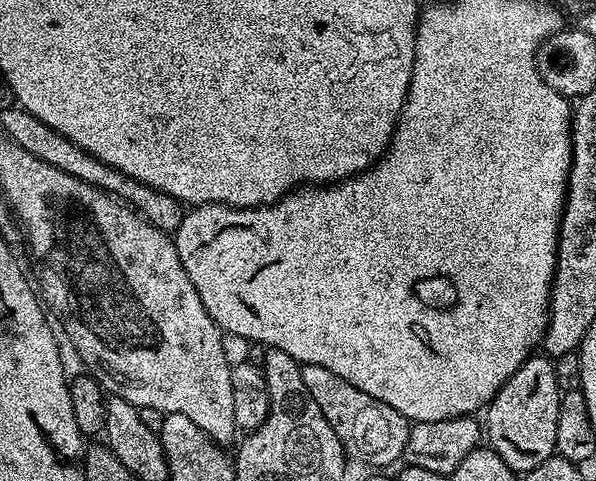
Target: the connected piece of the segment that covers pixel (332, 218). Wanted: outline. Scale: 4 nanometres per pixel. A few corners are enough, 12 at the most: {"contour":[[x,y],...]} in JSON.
{"contour":[[540,75],[174,233],[221,332],[412,423],[541,346],[572,167]]}

